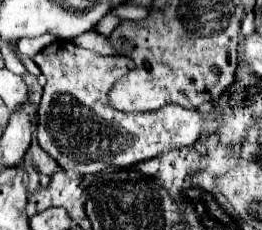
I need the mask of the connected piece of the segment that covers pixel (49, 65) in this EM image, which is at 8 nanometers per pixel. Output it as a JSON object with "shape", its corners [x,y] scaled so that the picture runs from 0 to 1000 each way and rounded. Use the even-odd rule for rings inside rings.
{"shape":[[[210,178],[149,222],[126,265],[179,335],[141,483],[141,604],[248,743],[332,761],[378,752],[424,717],[492,726],[630,657],[737,630],[767,578],[821,578],[836,543],[813,491],[767,509],[760,483],[721,483],[691,457],[630,457],[584,491],[538,500],[431,474],[408,413],[435,361],[511,296],[492,248],[393,243],[271,178]],[[447,570],[477,587],[477,613],[447,613]]]}

